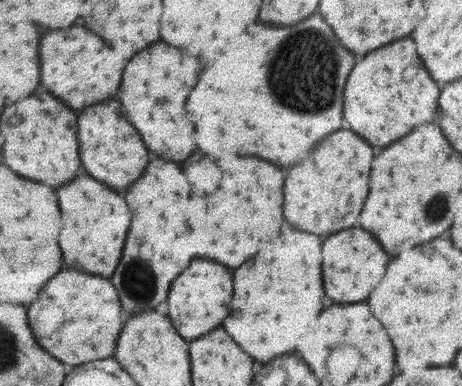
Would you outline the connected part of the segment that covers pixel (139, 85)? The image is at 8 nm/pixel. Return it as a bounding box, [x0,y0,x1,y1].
[121,42,203,162]

